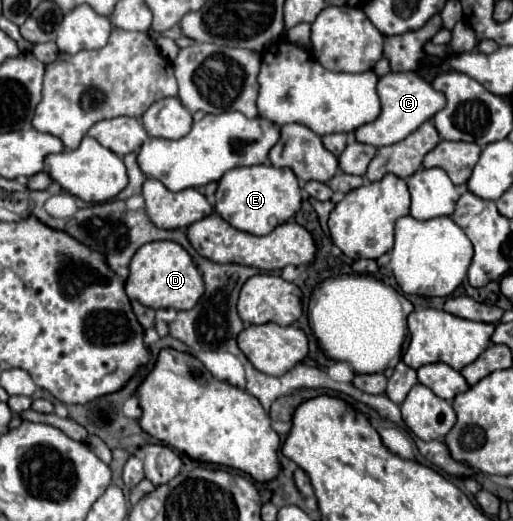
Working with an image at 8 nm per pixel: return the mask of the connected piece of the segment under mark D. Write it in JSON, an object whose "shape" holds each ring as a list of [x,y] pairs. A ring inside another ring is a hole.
{"shape":[[[152,241],[142,245],[132,261],[126,279],[126,295],[150,309],[192,309],[204,293],[204,281],[186,249],[174,241]]]}

